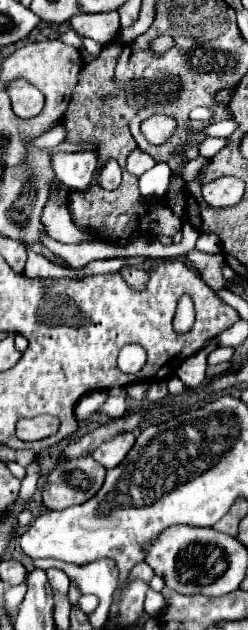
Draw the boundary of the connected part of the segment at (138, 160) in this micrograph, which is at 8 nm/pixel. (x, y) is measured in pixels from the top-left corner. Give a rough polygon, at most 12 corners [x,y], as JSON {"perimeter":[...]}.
{"perimeter":[[135,149],[127,158],[126,169],[139,177],[151,169],[151,155]]}

